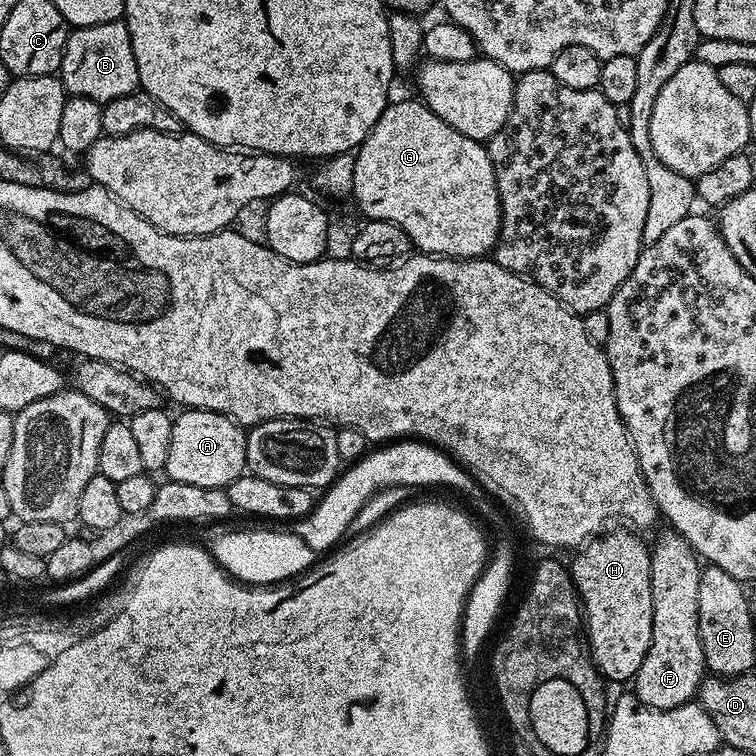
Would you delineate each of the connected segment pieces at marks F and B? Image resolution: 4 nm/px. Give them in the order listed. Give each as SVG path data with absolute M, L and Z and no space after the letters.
M667 530L656 541L651 541L650 551L650 594L654 606L654 626L650 650L646 650L646 658L642 658L642 666L638 666L634 677L634 694L647 708L670 710L697 699L700 683L706 679L706 665L702 654L702 642L698 634L698 582L702 571L702 561L696 551L675 530Z
M119 19L85 28L72 28L58 75L68 96L90 98L101 106L137 91L140 88L138 62L134 62L134 46L130 42L128 25Z

